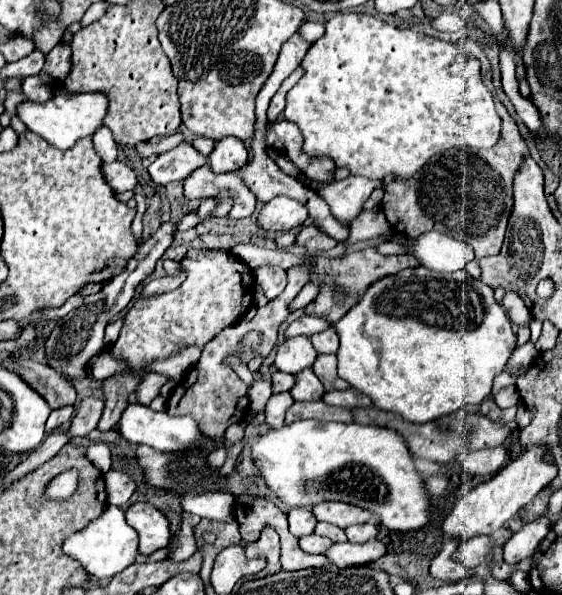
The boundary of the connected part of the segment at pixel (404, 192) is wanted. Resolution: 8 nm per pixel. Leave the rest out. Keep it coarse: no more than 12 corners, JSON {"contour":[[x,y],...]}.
{"contour":[[471,37],[459,47],[503,119],[487,151],[451,149],[385,187],[395,233],[439,231],[501,251],[529,155]]}

